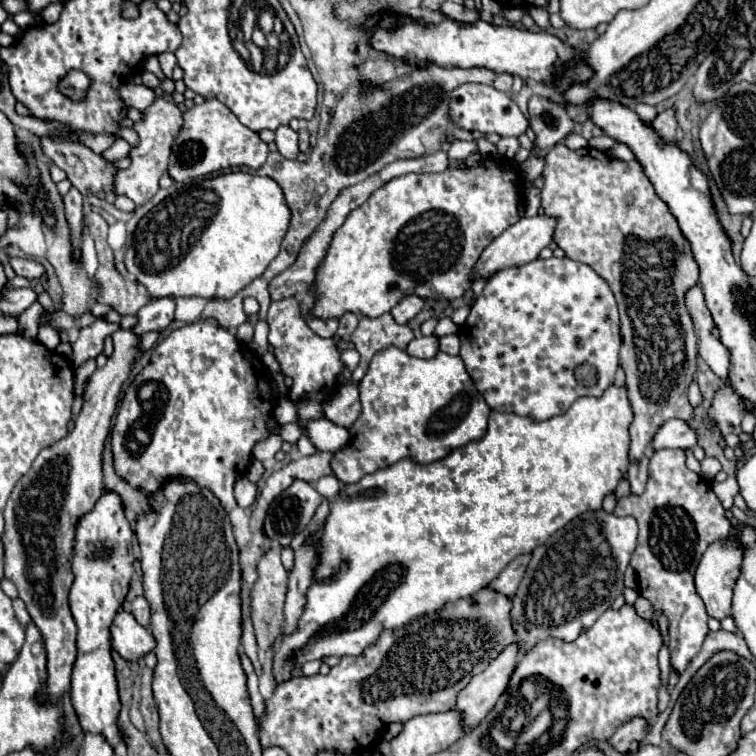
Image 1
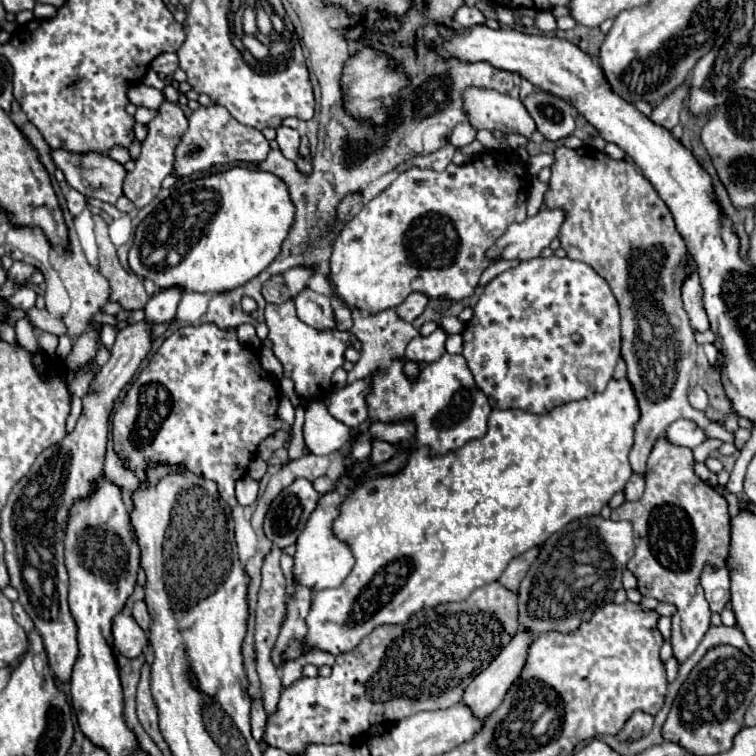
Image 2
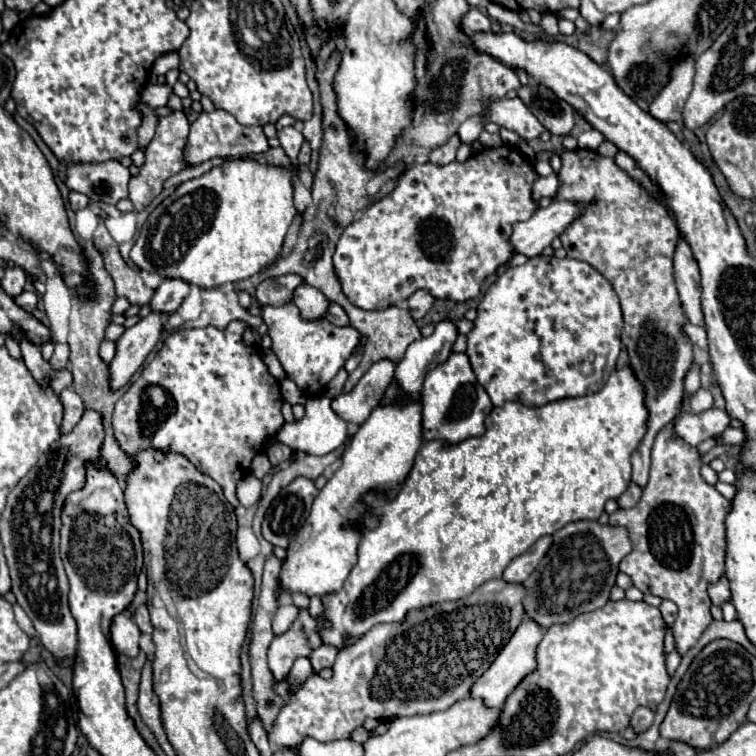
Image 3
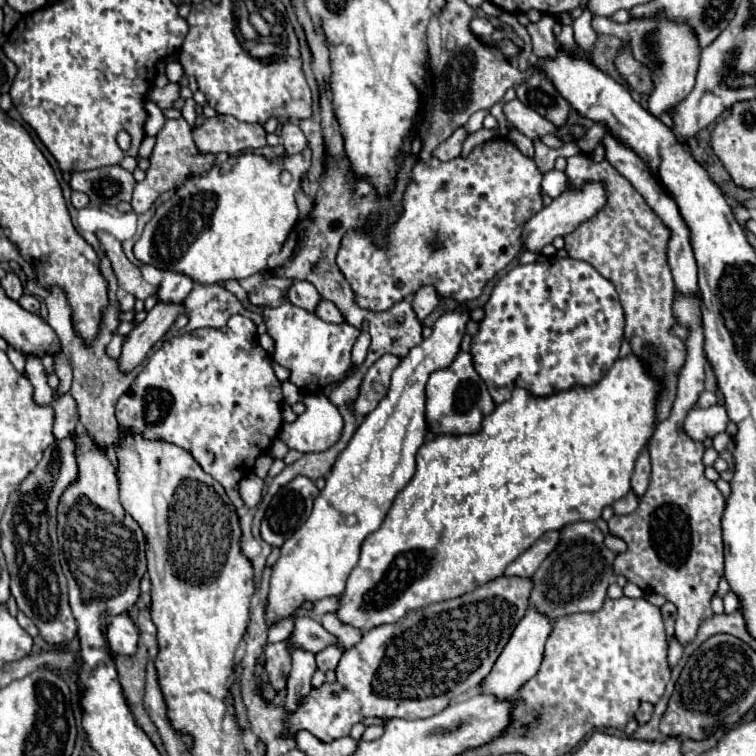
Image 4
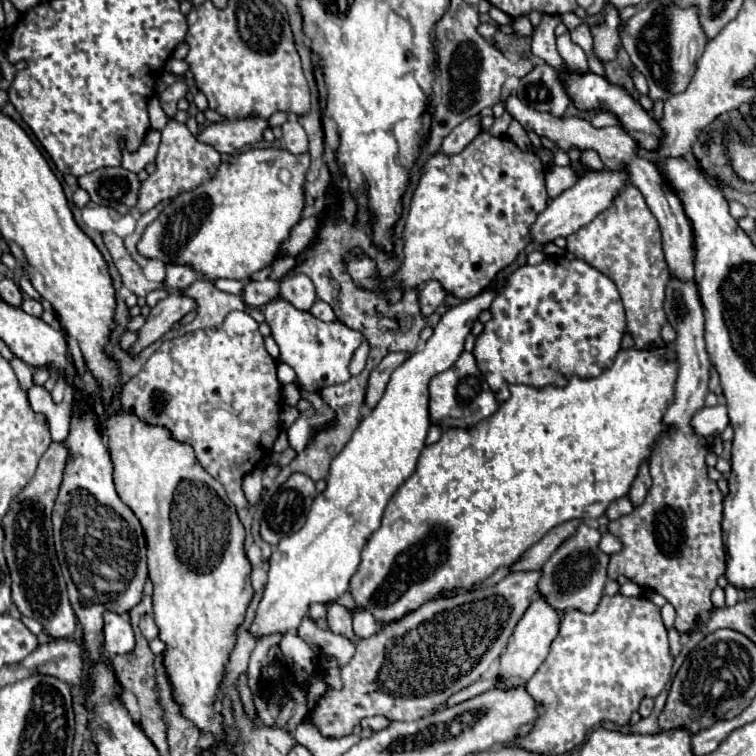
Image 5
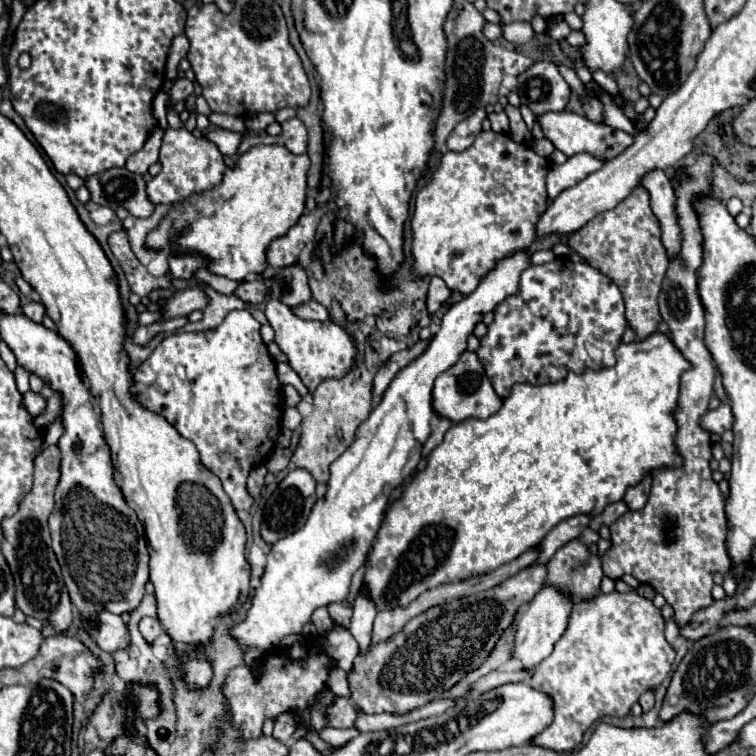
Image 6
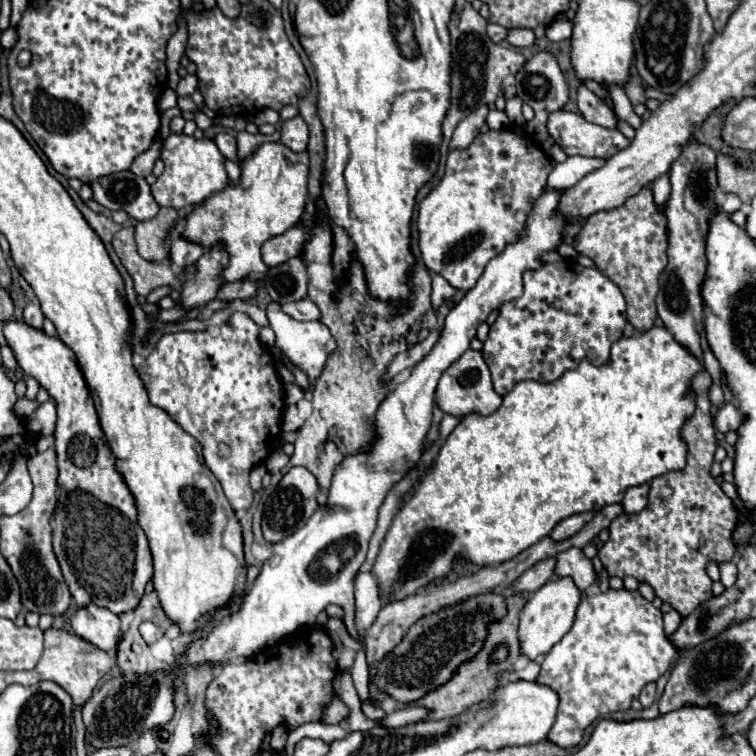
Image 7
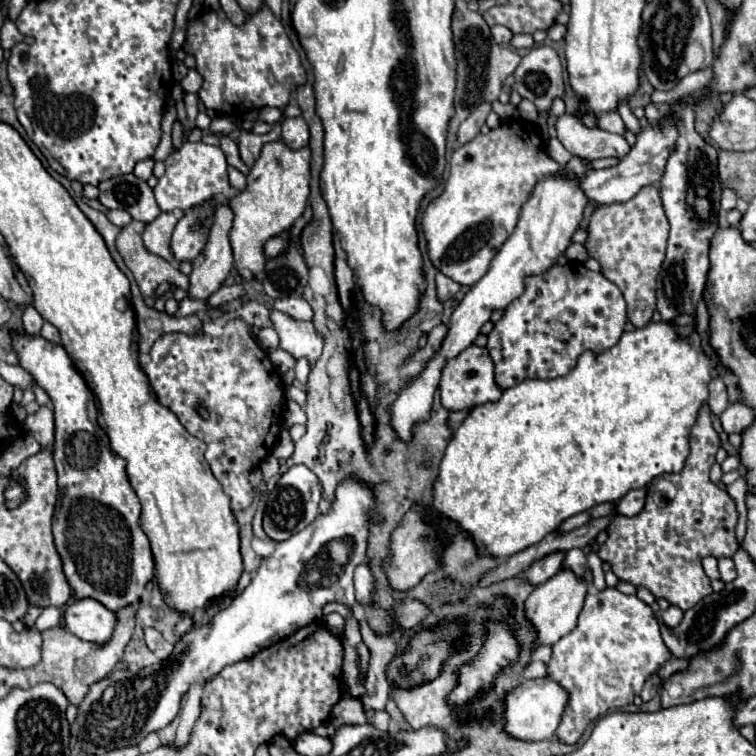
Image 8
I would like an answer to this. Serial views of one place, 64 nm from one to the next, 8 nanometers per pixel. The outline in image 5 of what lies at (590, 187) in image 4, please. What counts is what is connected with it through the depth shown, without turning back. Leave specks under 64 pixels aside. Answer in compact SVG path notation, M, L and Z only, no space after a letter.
M604 170L604 172L588 172L584 178L580 178L572 188L564 190L558 198L554 198L544 212L540 212L540 216L536 218L536 224L532 224L532 242L542 246L552 242L558 236L570 236L574 234L578 228L586 226L596 214L604 212L614 196L624 188L624 184L628 182L628 174L624 172L616 172L616 170Z

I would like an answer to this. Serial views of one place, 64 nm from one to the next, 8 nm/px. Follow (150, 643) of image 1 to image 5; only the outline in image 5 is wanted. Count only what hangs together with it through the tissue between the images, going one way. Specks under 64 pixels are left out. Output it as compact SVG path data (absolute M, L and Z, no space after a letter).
M106 612L104 614L104 648L108 652L108 656L114 654L126 654L132 652L134 648L134 630L130 626L130 622L114 612Z

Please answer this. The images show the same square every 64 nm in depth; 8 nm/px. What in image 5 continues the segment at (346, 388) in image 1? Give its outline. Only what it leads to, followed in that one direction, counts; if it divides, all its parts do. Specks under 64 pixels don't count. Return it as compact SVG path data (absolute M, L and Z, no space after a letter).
M392 352L392 354L388 354L388 356L370 372L370 376L368 376L368 386L366 386L366 396L364 396L364 404L366 404L368 408L374 408L374 406L380 402L380 398L382 398L382 394L384 394L384 390L386 390L386 384L388 384L388 380L390 380L390 374L392 374L404 360L406 360L406 354L402 354L402 352Z

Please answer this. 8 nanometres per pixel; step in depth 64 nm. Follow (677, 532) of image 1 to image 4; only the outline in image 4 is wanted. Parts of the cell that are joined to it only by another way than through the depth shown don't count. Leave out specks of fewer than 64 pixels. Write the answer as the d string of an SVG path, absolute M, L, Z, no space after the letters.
M676 292L674 298L674 314L678 324L686 324L690 326L690 336L686 338L686 346L688 346L688 358L686 364L680 372L678 378L678 396L674 400L672 412L670 416L656 426L654 436L650 440L650 458L652 458L652 478L648 484L646 494L640 498L640 506L624 516L612 516L608 520L608 528L612 534L616 534L618 538L622 538L628 544L628 550L624 554L620 554L614 562L614 574L624 574L628 578L628 582L636 584L638 588L642 588L644 592L656 592L660 596L664 596L666 600L670 600L672 604L676 604L678 608L678 616L676 616L676 640L686 646L690 642L694 642L700 624L712 616L712 608L710 608L710 600L718 588L720 578L724 576L724 544L722 544L722 514L726 508L726 498L720 494L720 490L716 488L714 482L710 482L704 476L704 464L702 464L702 454L704 454L704 444L702 442L694 442L690 440L680 424L682 424L682 416L686 416L700 392L704 390L704 334L702 334L702 320L700 320L700 304L696 296L682 296Z

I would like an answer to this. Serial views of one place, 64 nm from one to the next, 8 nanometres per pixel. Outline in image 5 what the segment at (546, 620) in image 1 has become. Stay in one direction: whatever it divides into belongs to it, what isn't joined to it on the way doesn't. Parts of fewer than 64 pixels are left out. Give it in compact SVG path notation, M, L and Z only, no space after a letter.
M580 524L576 532L564 540L558 550L548 558L548 562L542 566L542 576L538 582L540 596L552 604L558 612L566 610L580 610L580 612L594 612L598 608L598 602L604 592L604 584L608 580L606 568L610 556L600 550L600 532L596 528L590 528L586 524Z

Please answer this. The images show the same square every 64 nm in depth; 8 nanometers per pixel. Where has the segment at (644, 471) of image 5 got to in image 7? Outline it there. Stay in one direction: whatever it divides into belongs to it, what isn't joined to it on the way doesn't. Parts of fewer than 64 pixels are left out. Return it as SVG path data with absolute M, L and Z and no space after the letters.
M640 484L640 486L628 488L624 494L624 500L622 500L624 512L628 512L628 514L640 512L648 504L648 490L650 490L650 484Z

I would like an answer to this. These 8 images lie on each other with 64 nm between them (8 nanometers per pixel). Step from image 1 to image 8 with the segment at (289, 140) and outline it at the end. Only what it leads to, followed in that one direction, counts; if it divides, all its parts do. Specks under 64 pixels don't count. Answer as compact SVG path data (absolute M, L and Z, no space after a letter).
M302 116L298 118L284 118L282 120L282 142L288 144L288 148L298 150L308 146L308 124L304 122Z

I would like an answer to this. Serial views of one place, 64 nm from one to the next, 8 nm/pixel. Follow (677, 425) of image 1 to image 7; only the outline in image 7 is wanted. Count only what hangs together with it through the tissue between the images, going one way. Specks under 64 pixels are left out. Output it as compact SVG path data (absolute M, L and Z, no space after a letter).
M724 404L712 418L714 428L718 428L724 434L730 430L736 430L740 426L740 422L742 422L742 414L734 404Z

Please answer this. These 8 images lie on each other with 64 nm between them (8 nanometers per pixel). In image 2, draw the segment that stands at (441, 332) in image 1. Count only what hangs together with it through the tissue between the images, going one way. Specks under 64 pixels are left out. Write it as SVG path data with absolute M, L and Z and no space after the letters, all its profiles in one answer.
M448 316L440 322L440 328L444 328L444 332L448 332L448 334L462 334L464 332L464 322L460 322L454 316Z

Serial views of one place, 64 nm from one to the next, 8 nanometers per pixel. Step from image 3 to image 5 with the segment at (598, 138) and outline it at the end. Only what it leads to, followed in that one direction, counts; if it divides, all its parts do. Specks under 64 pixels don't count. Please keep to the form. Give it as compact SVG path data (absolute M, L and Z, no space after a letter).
M602 112L602 114L596 114L596 116L592 118L592 126L594 126L594 128L606 128L606 126L616 126L616 124L620 124L620 122L618 122L618 118L616 118L614 114L610 114L610 112Z

